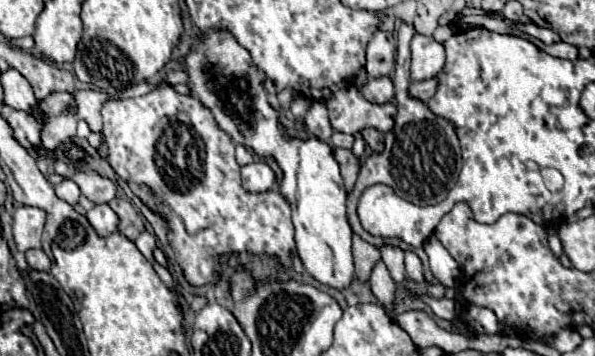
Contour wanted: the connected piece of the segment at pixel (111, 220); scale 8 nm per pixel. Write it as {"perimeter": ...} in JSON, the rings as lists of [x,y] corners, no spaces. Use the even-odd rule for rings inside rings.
{"perimeter":[[[99,204],[87,212],[87,220],[97,230],[99,236],[109,236],[117,230],[117,214],[111,210],[109,204]]]}

